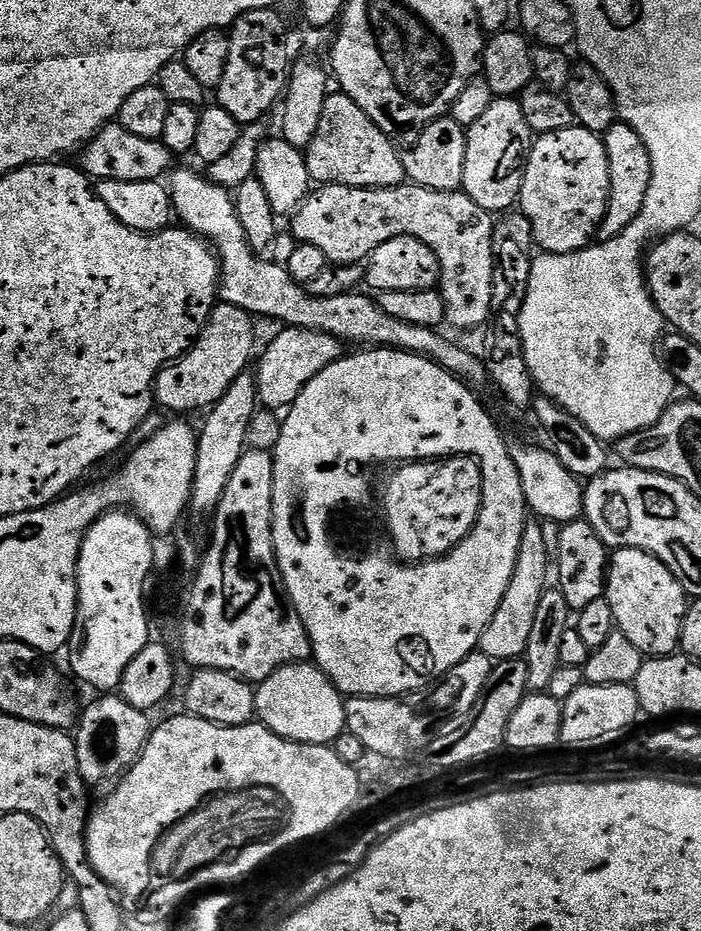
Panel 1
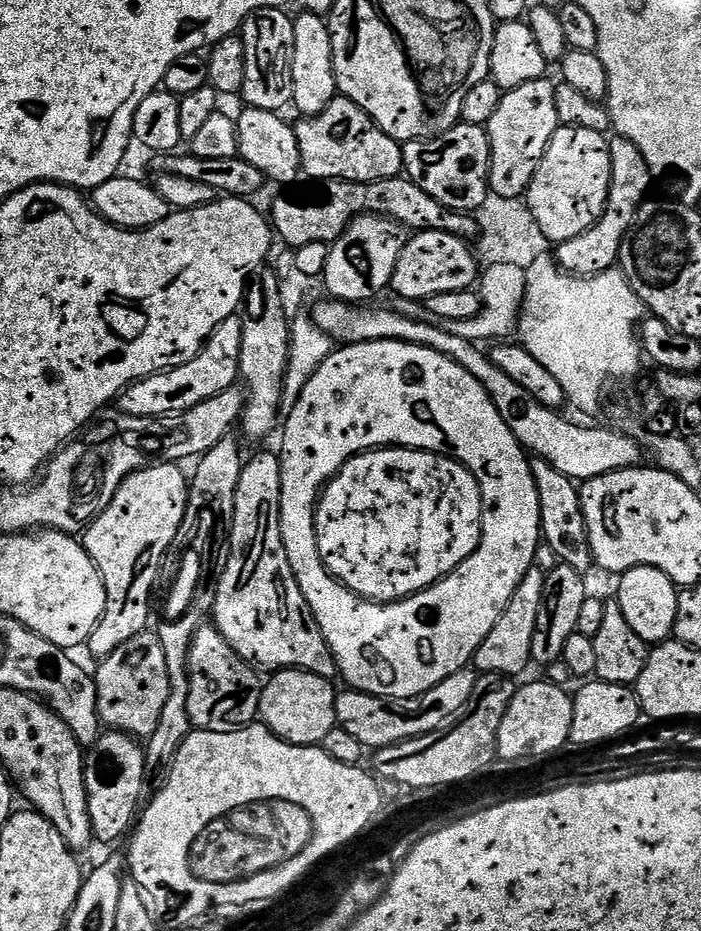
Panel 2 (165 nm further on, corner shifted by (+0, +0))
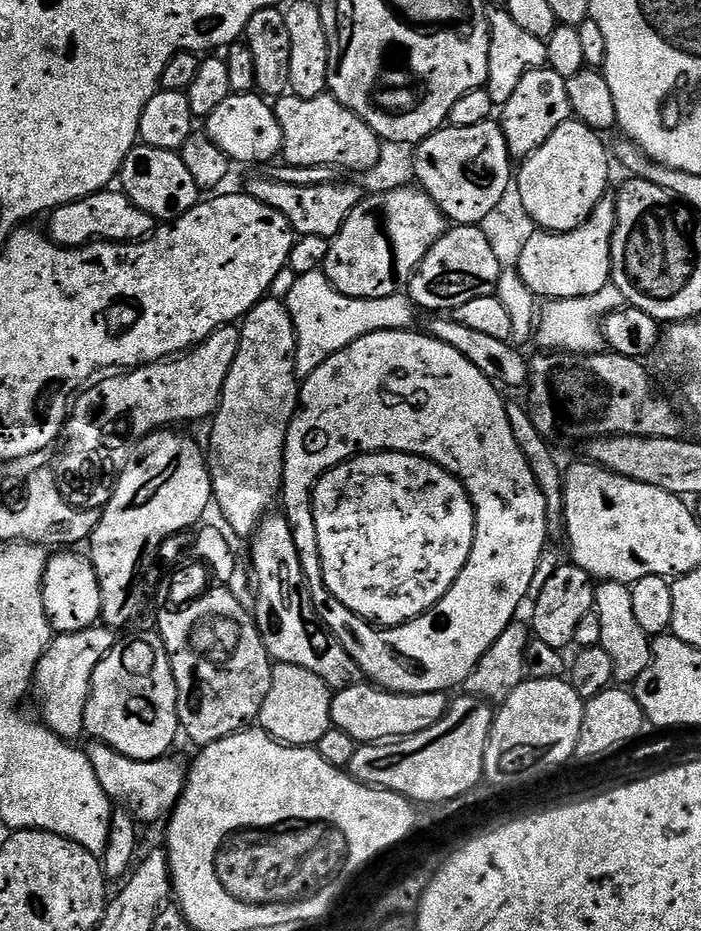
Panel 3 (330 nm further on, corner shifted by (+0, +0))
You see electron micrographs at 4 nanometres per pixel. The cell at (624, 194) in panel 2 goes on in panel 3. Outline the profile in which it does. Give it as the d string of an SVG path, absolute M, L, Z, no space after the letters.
M605 194L590 218L569 232L536 230L514 268L536 298L569 300L598 294L612 279L612 235L616 229L616 197Z

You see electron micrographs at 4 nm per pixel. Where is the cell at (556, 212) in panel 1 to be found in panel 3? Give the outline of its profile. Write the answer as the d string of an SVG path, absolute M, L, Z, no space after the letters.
M575 118L562 122L534 154L523 157L515 182L522 194L522 204L527 214L533 220L537 229L545 232L569 232L578 226L582 226L590 218L594 206L598 206L600 199L609 191L608 188L608 160L610 164L610 152L604 149L601 133L596 132L590 126L583 124Z

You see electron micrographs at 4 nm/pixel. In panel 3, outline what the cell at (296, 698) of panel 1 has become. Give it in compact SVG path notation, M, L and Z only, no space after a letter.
M276 664L270 678L270 694L262 702L258 724L274 740L293 746L315 746L318 738L332 727L333 689L318 674L302 670L302 666Z

